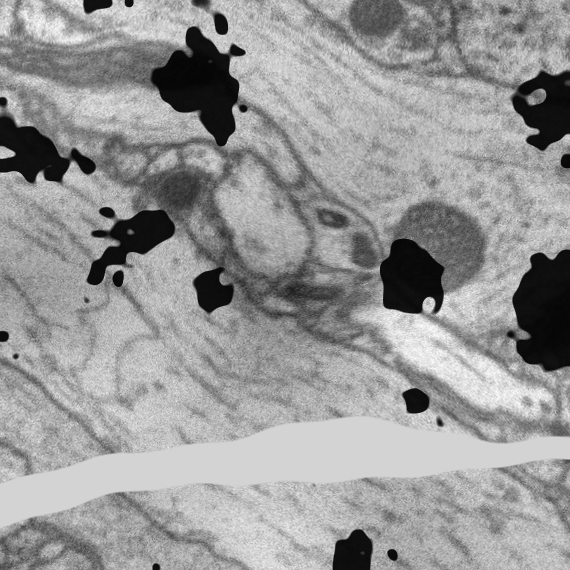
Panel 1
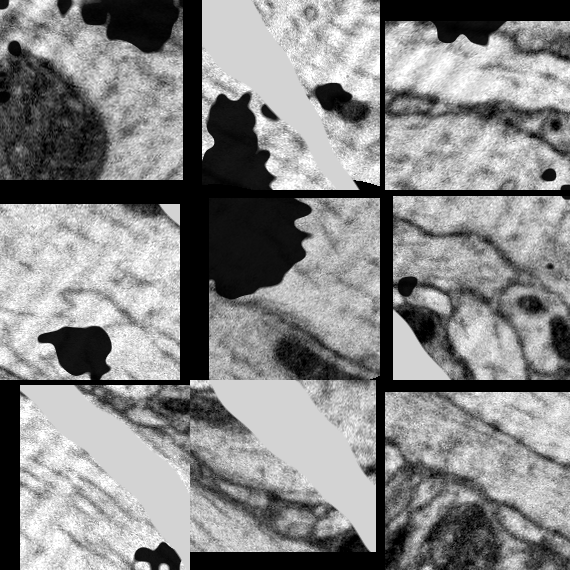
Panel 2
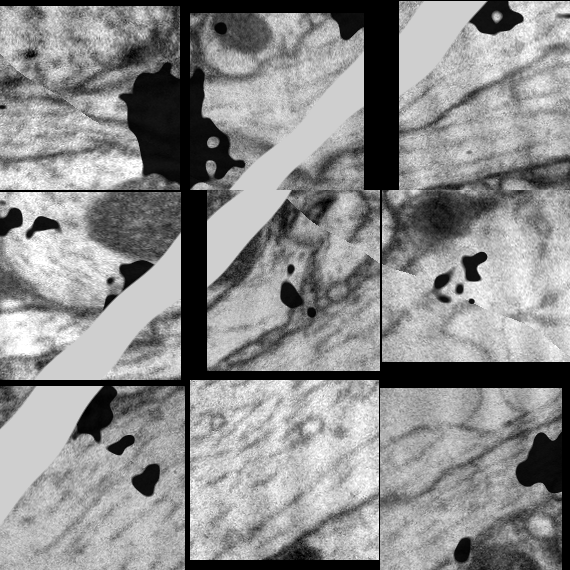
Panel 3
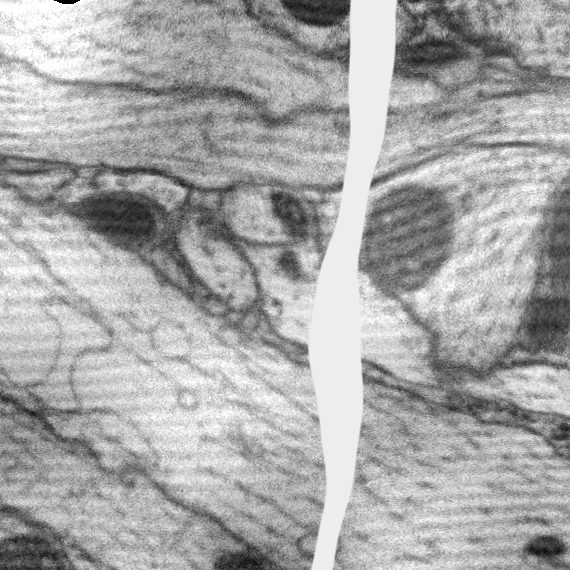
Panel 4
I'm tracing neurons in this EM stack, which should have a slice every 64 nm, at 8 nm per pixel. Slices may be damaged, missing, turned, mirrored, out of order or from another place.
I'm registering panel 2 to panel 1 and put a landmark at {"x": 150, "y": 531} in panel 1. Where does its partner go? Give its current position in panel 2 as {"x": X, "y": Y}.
{"x": 537, "y": 461}

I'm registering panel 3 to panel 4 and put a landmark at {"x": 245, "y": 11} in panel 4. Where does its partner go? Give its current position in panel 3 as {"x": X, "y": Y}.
{"x": 306, "y": 55}

